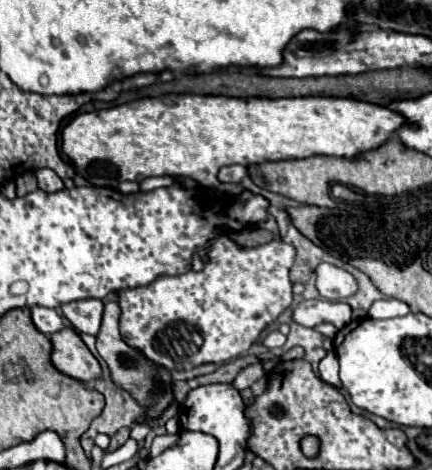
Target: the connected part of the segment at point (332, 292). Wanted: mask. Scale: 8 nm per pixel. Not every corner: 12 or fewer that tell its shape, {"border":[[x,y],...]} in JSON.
{"border":[[332,263],[316,267],[316,287],[328,301],[358,291],[356,279]]}

